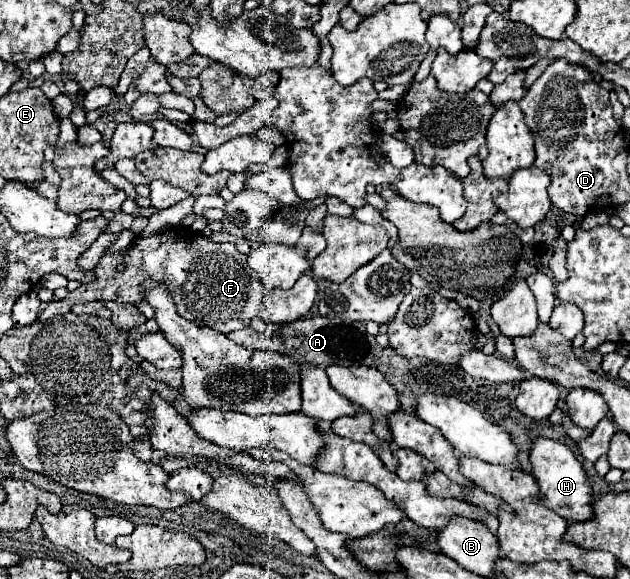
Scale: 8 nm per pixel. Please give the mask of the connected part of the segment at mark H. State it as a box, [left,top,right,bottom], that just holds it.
[530,437,594,521]

